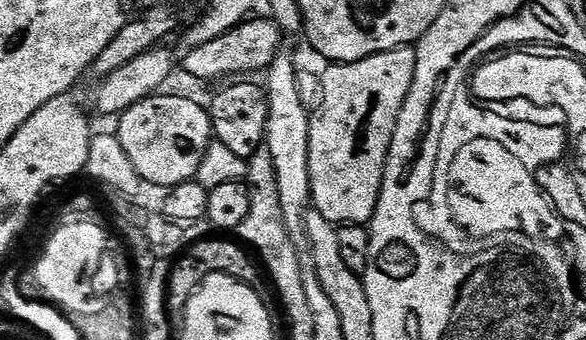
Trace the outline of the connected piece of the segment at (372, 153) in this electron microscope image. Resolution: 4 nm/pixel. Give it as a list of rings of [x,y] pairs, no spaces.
[[[401,45],[386,53],[376,53],[367,59],[358,61],[346,61],[344,63],[326,64],[321,73],[323,83],[323,103],[318,109],[312,110],[309,122],[311,123],[311,147],[309,148],[309,174],[311,175],[311,191],[313,192],[312,208],[317,209],[323,215],[323,219],[333,222],[340,227],[342,225],[363,225],[368,226],[375,215],[375,207],[379,203],[381,184],[385,178],[385,164],[389,158],[391,139],[395,135],[395,127],[399,119],[399,111],[403,111],[403,103],[411,91],[411,83],[415,79],[415,63],[417,62],[417,50],[413,45]]]

